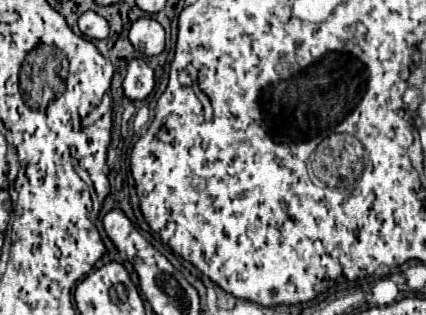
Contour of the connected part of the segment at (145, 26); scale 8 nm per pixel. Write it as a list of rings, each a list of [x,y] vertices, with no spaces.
[[[141,17],[131,25],[129,41],[135,51],[153,57],[165,49],[165,31],[153,17]]]

